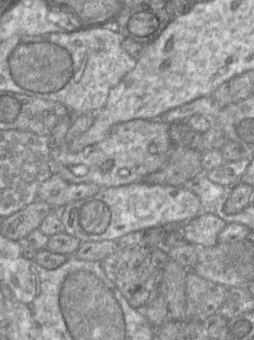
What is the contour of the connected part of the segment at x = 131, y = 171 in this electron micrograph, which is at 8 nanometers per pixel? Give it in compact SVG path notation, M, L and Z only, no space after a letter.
M93 114L74 115L73 121L59 148L51 158L51 173L70 183L95 183L100 188L118 187L138 181L160 170L168 161L173 147L169 124L160 120L134 119L118 123L101 142L72 153L69 145L73 139L87 131L93 124Z

